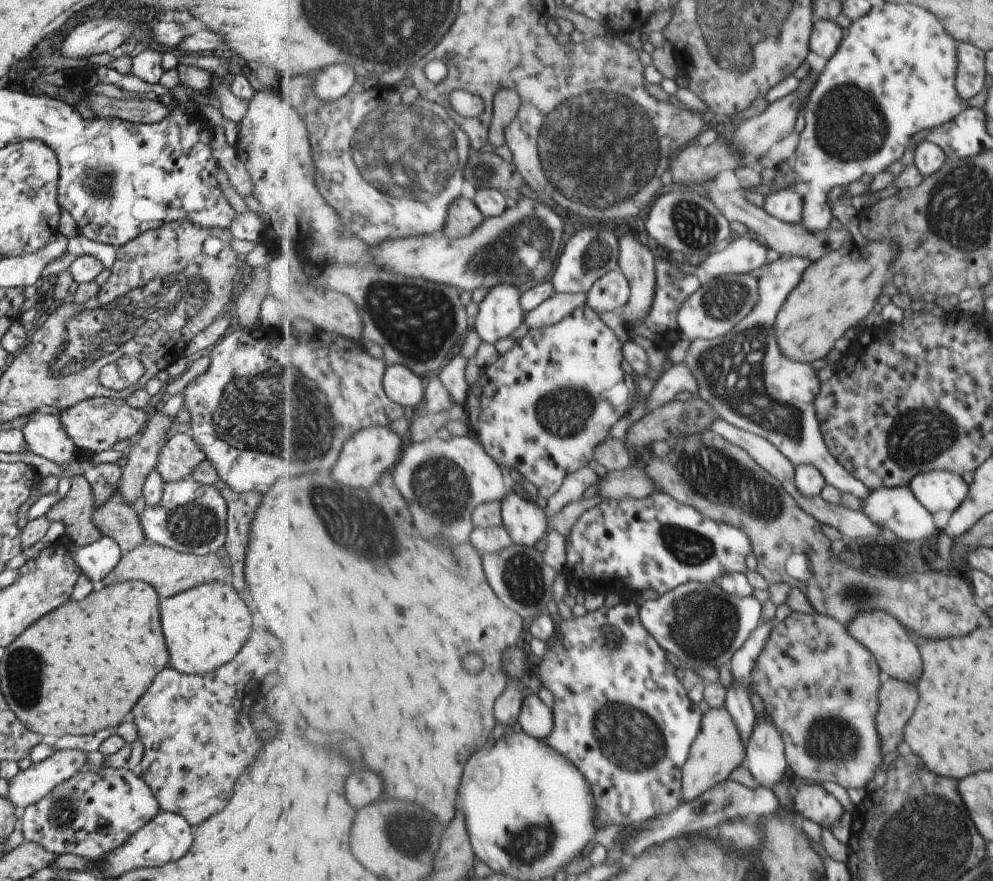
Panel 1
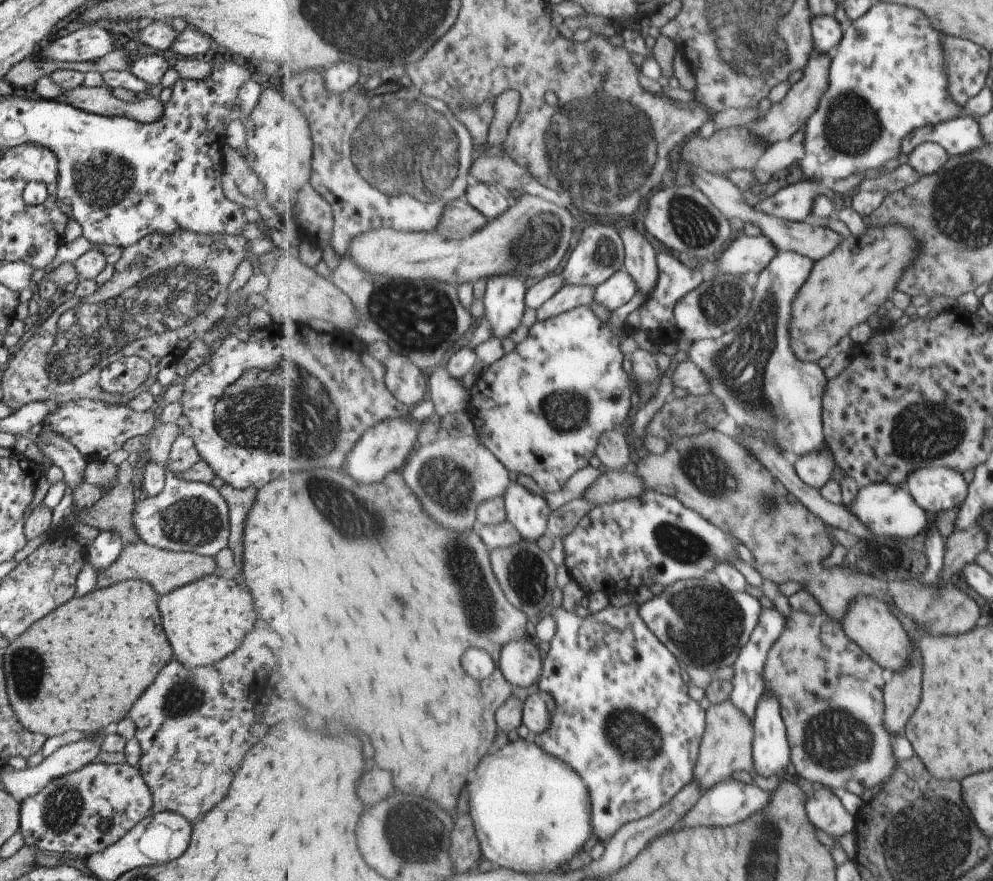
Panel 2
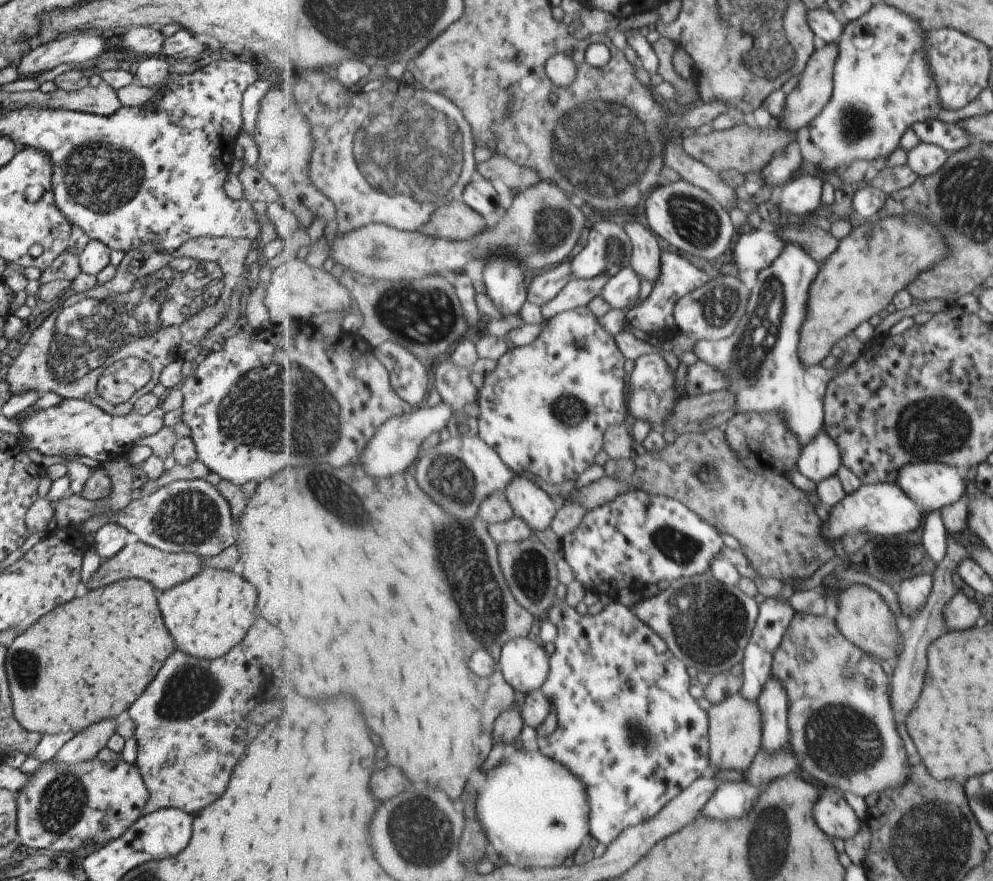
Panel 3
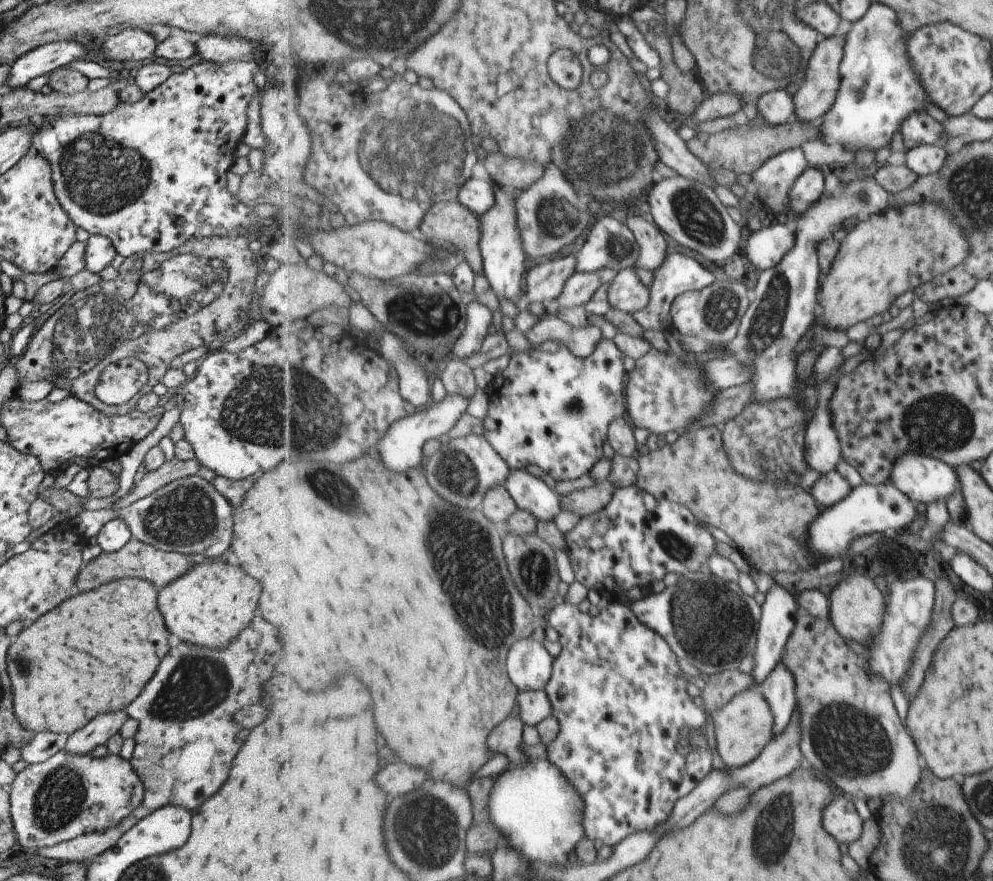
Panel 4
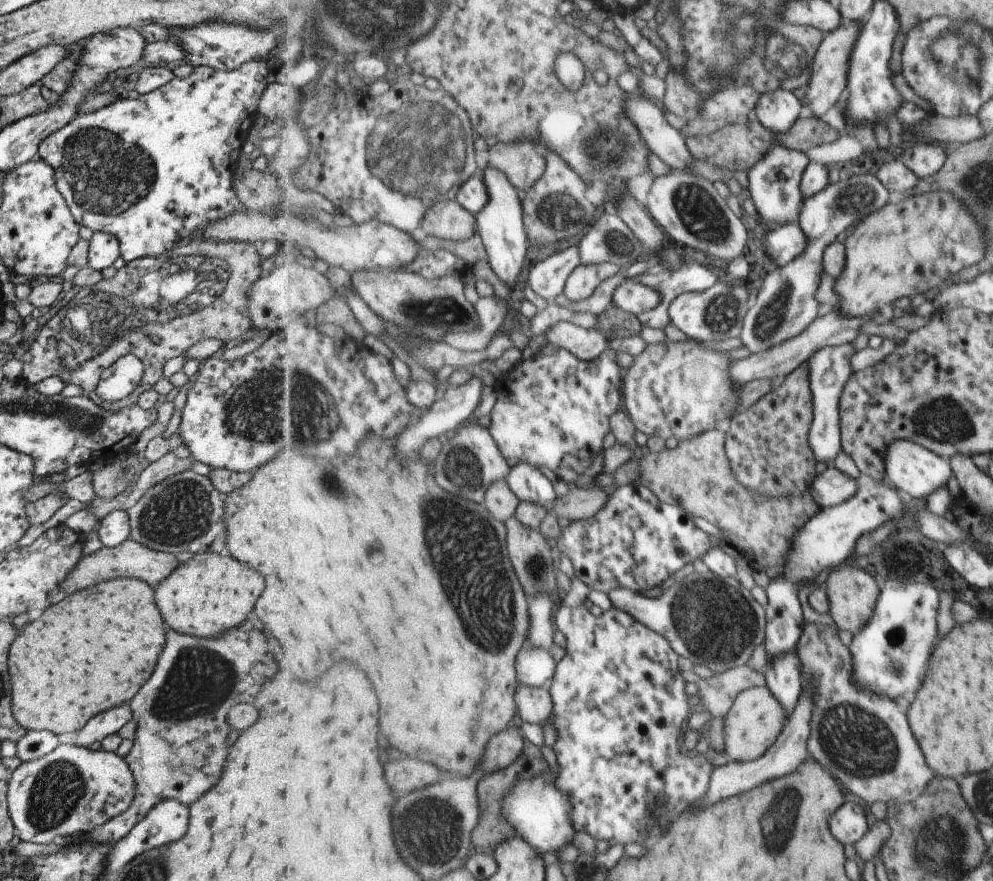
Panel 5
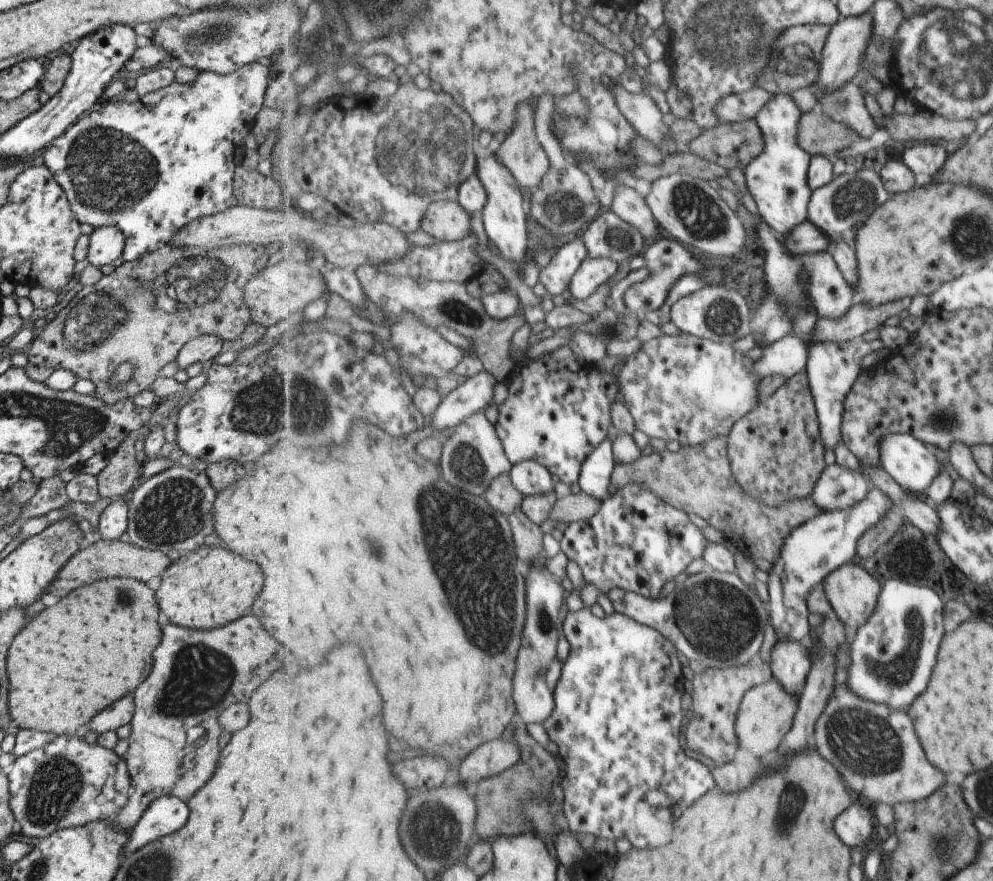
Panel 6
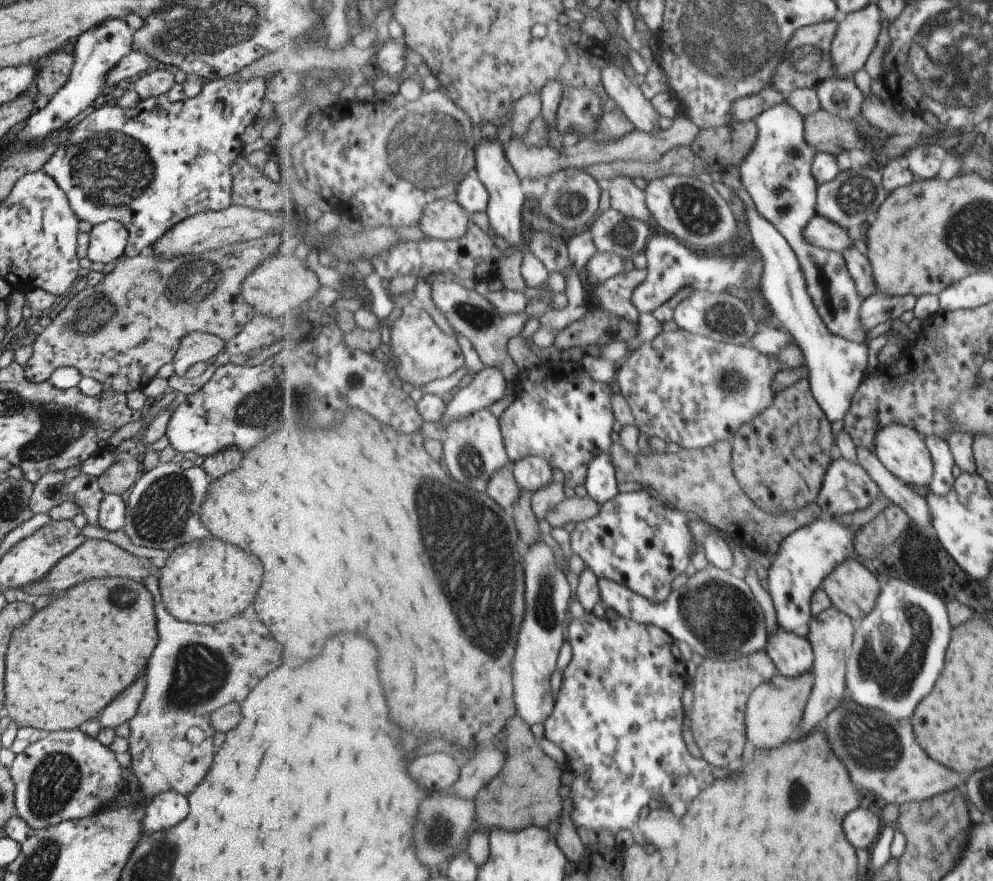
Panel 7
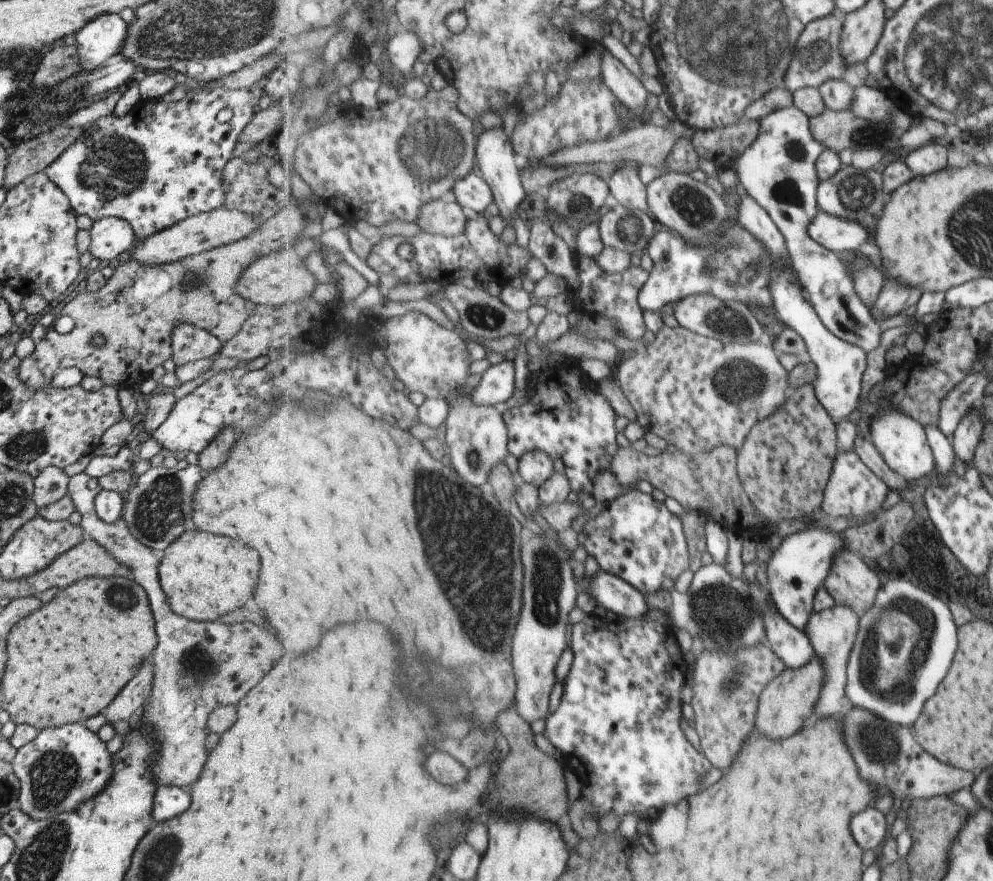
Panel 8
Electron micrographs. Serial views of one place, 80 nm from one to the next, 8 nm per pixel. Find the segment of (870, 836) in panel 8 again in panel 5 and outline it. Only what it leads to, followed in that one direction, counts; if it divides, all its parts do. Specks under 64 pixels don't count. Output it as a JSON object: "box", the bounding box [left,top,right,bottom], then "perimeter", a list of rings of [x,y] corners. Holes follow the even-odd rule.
{"box":[831,802,871,845],"perimeter":[[[845,802],[831,817],[831,830],[843,844],[856,845],[871,828],[867,824],[866,807],[855,802]]]}

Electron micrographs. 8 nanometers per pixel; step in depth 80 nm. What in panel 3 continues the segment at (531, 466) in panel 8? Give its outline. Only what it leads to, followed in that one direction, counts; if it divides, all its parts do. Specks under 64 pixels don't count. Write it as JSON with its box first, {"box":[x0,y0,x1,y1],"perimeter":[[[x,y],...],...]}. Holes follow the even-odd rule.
{"box":[505,475,559,533],"perimeter":[[[516,475],[505,491],[514,514],[524,518],[535,533],[551,526],[559,505],[541,486]]]}

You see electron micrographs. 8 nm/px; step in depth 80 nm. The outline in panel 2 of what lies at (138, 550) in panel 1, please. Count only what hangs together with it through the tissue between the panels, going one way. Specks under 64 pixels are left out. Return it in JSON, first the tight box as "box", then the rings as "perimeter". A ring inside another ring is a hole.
{"box":[94,540,219,595],"perimeter":[[[137,540],[123,547],[110,566],[97,573],[94,588],[102,589],[116,582],[135,579],[150,584],[157,595],[164,595],[211,573],[219,573],[212,557],[192,552],[168,551]]]}

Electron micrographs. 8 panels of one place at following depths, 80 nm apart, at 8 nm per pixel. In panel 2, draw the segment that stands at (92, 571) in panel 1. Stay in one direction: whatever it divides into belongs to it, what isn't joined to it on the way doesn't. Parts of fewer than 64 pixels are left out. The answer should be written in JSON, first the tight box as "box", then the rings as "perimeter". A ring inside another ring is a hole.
{"box":[84,530,123,573],"perimeter":[[[102,530],[90,546],[84,549],[85,561],[89,561],[98,573],[106,569],[123,550],[122,536],[115,531]]]}

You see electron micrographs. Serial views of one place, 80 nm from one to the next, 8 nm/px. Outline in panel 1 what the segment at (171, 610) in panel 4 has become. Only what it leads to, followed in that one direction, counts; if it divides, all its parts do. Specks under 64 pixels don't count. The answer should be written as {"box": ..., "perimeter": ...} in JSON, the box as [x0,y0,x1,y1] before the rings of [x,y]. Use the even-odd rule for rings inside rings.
{"box":[158,581,251,674],"perimeter":[[[207,581],[195,585],[187,590],[162,598],[158,604],[162,637],[168,650],[169,662],[167,666],[185,674],[205,674],[214,668],[229,662],[241,648],[241,644],[249,636],[251,616],[243,602],[244,598],[229,584],[219,581]]]}

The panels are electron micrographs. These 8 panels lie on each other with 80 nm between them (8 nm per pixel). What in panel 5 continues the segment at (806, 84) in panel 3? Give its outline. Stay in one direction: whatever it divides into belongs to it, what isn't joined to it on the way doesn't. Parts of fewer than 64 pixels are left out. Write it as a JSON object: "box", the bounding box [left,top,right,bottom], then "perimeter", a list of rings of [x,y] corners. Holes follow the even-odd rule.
{"box":[801,21,863,115],"perimeter":[[[851,21],[839,25],[835,30],[826,33],[822,45],[814,58],[813,72],[808,88],[808,93],[801,99],[804,111],[817,115],[827,114],[833,106],[837,106],[844,99],[850,77],[850,63],[854,53],[857,39],[863,28],[863,21]]]}

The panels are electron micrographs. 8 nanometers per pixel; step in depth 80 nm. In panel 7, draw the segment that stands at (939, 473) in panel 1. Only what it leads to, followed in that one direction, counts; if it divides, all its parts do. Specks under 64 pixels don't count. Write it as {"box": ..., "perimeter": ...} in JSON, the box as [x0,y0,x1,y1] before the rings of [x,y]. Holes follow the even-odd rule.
{"box":[876,422,934,486],"perimeter":[[[894,422],[876,434],[876,448],[879,458],[887,468],[909,486],[929,486],[934,478],[934,457],[926,439],[914,426]]]}

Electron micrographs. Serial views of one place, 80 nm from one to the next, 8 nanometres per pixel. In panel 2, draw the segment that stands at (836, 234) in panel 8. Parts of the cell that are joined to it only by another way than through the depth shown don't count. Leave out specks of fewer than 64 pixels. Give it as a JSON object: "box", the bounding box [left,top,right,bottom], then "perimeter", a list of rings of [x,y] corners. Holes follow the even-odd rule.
{"box":[715,232,779,275],"perimeter":[[[763,232],[746,236],[740,234],[735,242],[731,243],[730,247],[721,255],[721,258],[715,262],[717,270],[721,270],[721,274],[742,275],[745,272],[763,272],[774,261],[774,258],[779,254],[778,246]]]}

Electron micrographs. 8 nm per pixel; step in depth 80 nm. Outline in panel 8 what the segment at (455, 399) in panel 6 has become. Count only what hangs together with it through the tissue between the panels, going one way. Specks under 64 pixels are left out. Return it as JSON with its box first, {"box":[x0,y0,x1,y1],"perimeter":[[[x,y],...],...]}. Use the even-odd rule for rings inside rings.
{"box":[472,360,515,406],"perimeter":[[[504,360],[483,373],[482,383],[474,389],[472,399],[478,405],[499,406],[515,392],[515,364]]]}

